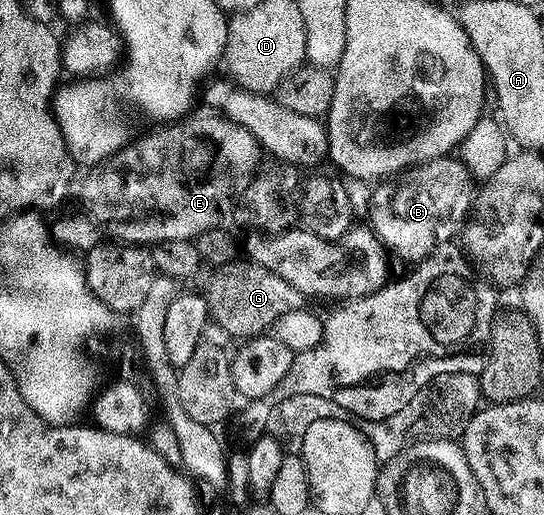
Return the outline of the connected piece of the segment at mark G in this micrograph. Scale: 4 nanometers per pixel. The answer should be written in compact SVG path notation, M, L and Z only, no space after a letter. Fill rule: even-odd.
M234 261L225 267L216 268L213 280L209 283L207 298L211 304L211 319L218 323L237 341L248 341L256 336L266 334L283 317L283 313L291 313L295 309L305 307L307 296L299 293L295 285L283 281L271 269L263 269L263 265L252 261Z

